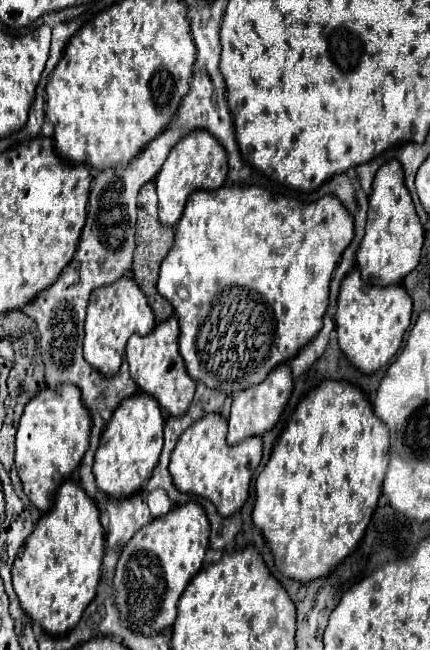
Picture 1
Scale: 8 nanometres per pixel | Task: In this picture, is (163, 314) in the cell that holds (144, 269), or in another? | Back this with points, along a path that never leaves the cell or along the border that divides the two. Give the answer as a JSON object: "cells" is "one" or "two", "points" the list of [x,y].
{"cells":"one","points":[[152,293]]}

